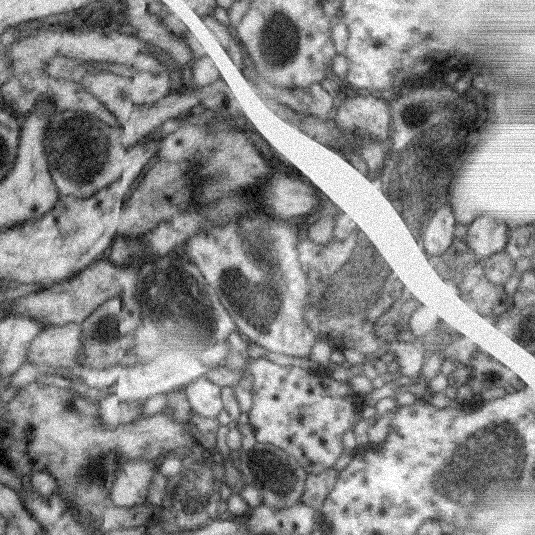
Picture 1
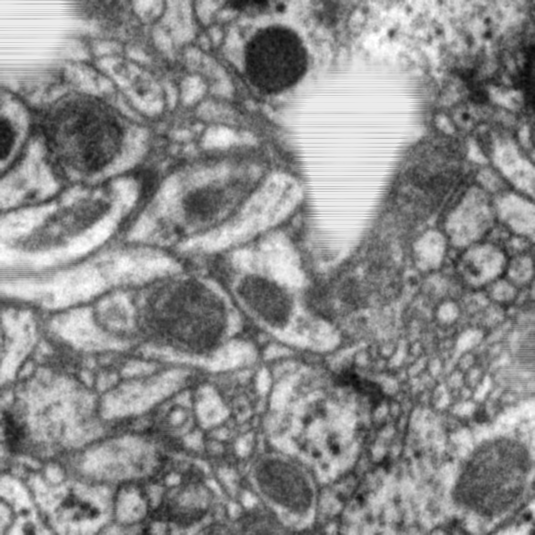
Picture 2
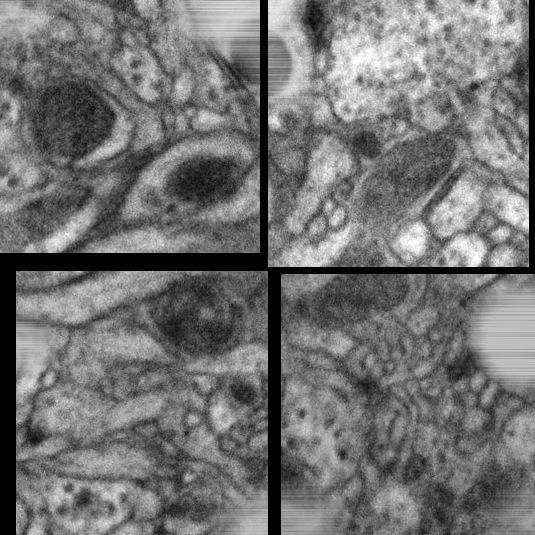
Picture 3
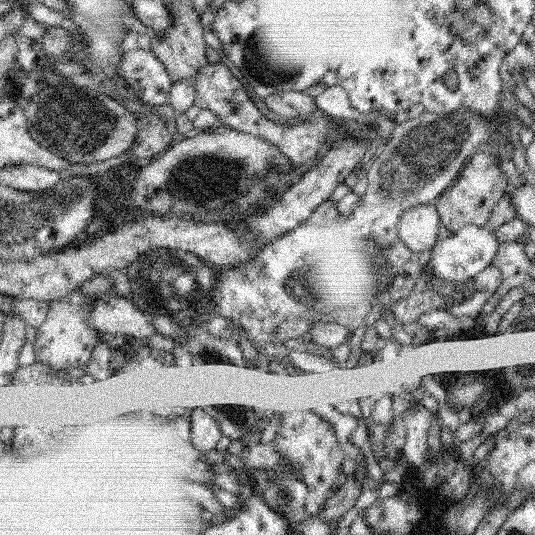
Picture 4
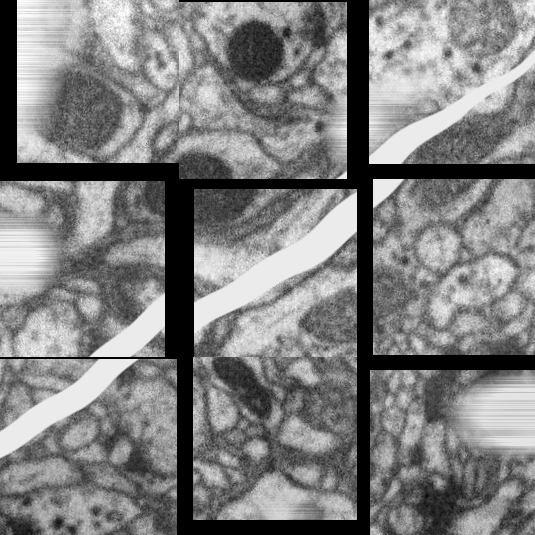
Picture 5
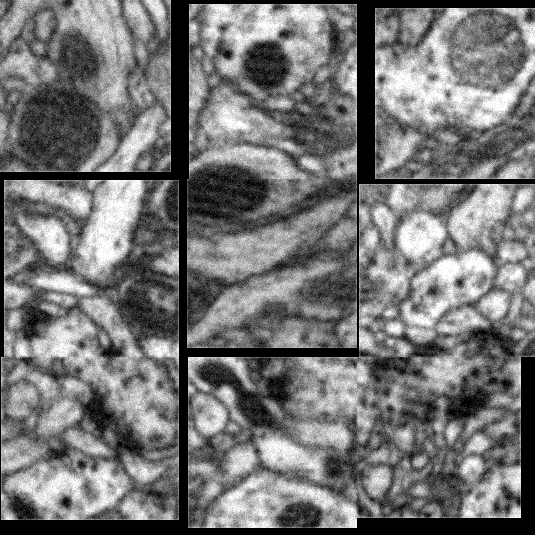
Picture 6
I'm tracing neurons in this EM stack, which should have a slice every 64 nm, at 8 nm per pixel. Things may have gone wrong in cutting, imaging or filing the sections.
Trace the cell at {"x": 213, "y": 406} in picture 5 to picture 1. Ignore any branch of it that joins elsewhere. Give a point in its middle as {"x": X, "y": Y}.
{"x": 206, "y": 397}

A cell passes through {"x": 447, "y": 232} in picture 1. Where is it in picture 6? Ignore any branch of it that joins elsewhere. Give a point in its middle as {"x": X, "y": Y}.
{"x": 422, "y": 237}

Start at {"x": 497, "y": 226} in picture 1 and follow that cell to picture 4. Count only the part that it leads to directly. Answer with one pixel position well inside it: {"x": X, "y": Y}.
{"x": 460, "y": 258}

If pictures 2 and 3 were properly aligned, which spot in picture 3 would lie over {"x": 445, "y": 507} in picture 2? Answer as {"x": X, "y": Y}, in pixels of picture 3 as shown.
{"x": 453, "y": 516}

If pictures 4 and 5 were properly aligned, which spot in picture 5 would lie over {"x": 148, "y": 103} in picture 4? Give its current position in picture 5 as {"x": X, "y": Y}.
{"x": 157, "y": 88}

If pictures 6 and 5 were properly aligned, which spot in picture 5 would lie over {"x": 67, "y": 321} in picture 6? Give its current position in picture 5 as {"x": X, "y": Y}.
{"x": 49, "y": 315}

